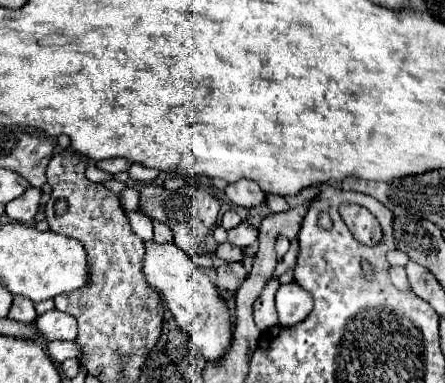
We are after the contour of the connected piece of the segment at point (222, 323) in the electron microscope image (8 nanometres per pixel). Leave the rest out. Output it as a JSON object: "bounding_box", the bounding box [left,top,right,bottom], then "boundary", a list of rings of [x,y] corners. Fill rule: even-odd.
{"bounding_box":[143,241,233,363],"boundary":[[[147,241],[143,267],[147,283],[161,293],[169,311],[177,317],[177,325],[188,335],[189,347],[197,349],[207,363],[219,363],[233,341],[233,323],[229,307],[211,279],[193,265],[183,249],[171,243],[159,245],[155,241]]]}

